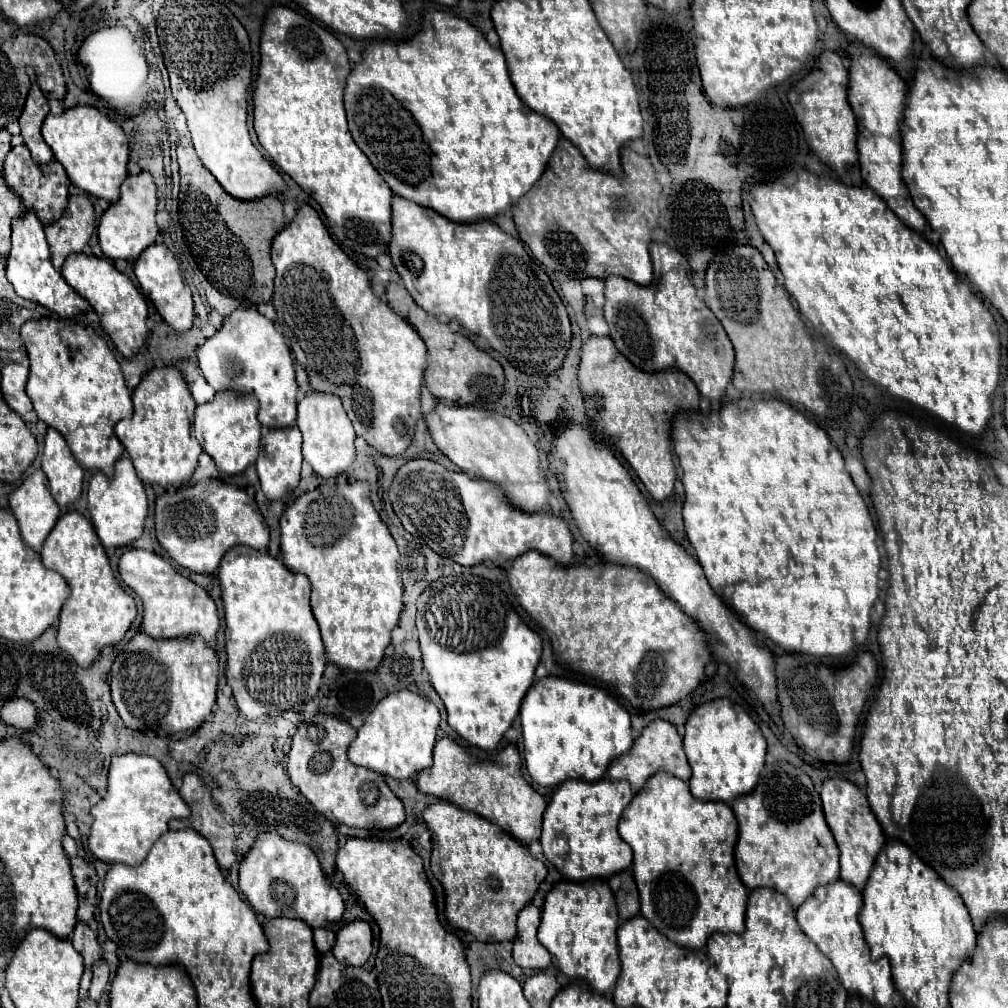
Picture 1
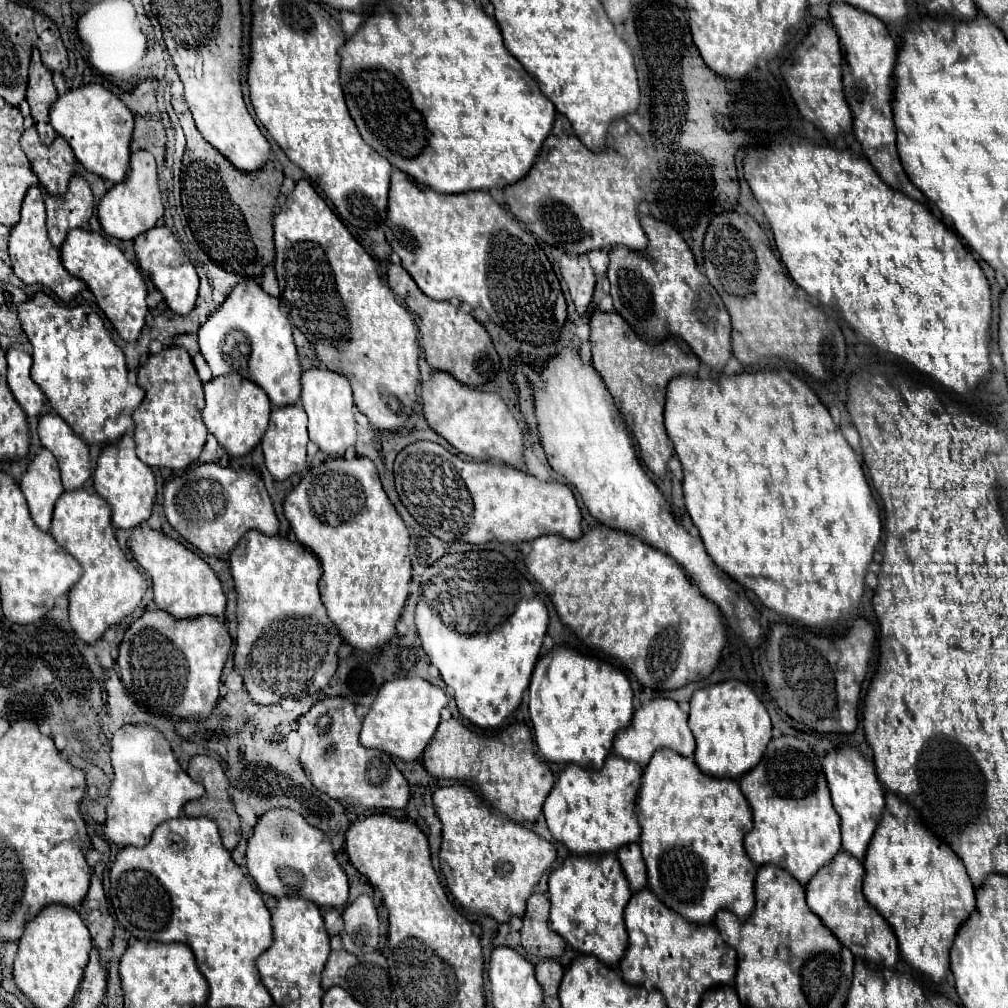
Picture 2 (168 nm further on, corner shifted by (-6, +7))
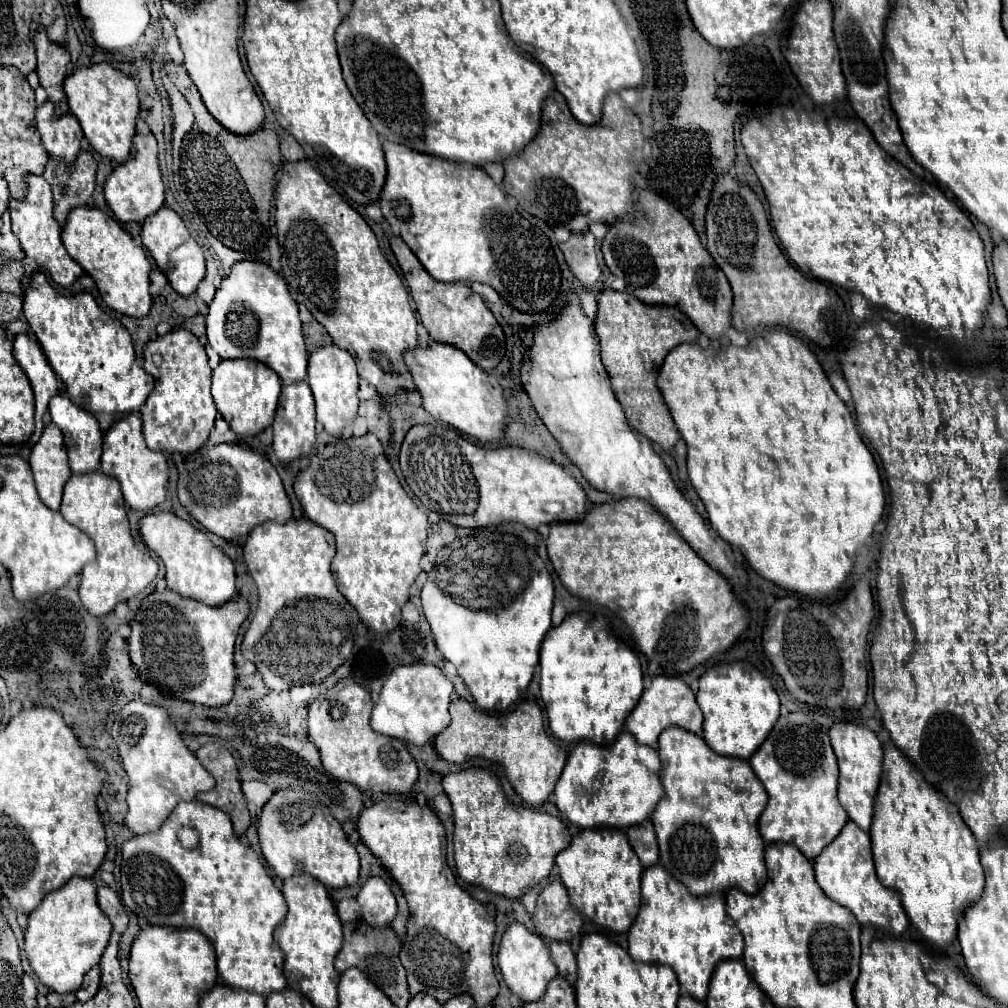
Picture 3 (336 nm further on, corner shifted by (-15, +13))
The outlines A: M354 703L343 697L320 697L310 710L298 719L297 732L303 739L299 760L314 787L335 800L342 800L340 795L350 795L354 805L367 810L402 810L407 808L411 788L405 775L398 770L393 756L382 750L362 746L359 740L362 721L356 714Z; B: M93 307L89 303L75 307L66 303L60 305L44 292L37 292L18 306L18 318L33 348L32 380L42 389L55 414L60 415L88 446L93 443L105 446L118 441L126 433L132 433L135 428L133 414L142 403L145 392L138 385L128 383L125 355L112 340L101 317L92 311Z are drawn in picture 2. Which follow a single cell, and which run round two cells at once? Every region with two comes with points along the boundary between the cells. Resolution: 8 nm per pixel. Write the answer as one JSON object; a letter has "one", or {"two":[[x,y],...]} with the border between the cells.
{"A":"one","B":"one"}

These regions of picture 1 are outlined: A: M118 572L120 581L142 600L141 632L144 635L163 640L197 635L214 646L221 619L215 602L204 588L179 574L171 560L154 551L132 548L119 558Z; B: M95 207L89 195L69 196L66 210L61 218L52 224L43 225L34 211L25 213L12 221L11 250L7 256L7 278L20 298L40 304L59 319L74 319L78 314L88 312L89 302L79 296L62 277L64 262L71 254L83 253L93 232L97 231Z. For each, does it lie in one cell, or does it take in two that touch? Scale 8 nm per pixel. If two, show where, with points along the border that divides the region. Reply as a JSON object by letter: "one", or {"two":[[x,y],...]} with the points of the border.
{"A":"one","B":{"two":[[44,225],[43,232],[49,246],[51,265],[60,272]]}}

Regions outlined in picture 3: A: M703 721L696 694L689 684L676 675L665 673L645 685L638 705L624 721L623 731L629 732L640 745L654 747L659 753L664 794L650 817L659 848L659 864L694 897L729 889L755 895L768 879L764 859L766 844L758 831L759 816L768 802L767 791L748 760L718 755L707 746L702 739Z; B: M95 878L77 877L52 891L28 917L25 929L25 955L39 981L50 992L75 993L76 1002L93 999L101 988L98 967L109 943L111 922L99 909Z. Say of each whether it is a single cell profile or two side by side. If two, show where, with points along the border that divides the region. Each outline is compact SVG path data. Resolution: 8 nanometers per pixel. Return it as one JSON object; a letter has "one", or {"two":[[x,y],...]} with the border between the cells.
{"A":{"two":[[701,737],[684,728],[671,726],[660,733],[656,747]]},"B":{"two":[[97,966],[94,965],[84,975],[75,992]]}}

